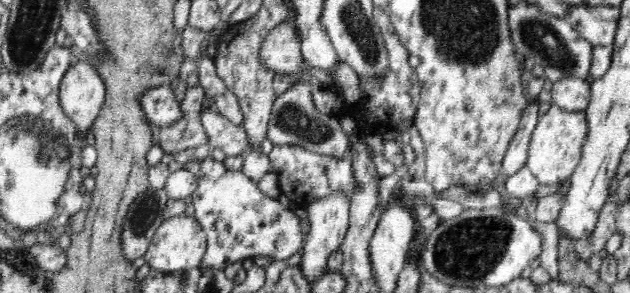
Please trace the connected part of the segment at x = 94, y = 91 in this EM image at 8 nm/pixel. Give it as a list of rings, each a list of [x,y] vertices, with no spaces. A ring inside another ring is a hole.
[[[79,61],[65,72],[58,96],[65,115],[79,130],[90,132],[105,95],[103,78],[96,67],[87,61]]]

